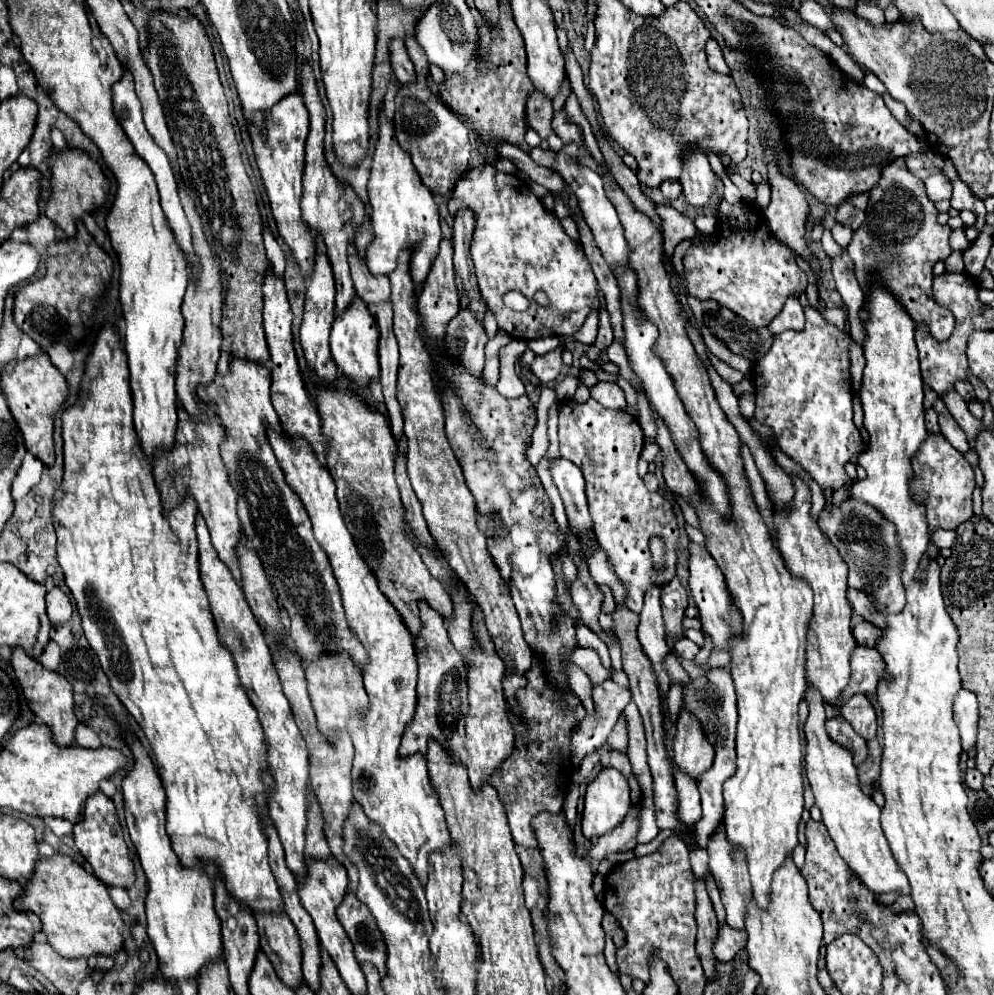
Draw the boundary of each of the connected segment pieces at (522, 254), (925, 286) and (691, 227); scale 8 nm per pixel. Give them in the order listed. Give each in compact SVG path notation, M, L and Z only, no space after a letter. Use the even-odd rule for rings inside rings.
M481 164L479 168L469 170L465 178L453 189L448 201L448 210L454 217L457 210L464 207L473 208L477 214L477 230L473 234L473 246L471 246L471 258L475 262L475 272L479 280L481 296L485 298L487 306L493 310L493 316L497 320L497 326L511 334L513 338L529 340L529 338L547 338L547 336L573 336L585 322L587 314L593 308L599 308L597 298L597 280L593 278L593 270L589 260L583 254L583 248L579 242L571 240L565 230L561 228L555 214L547 212L541 204L541 200L531 192L527 184L523 184L513 174L503 174L491 164ZM511 290L521 292L525 298L529 298L529 308L525 312L513 312L503 304L503 296ZM535 292L545 292L549 298L549 306L539 306L535 302Z
M899 158L899 162L893 162L883 170L879 186L871 190L865 222L847 246L847 254L855 264L855 276L865 298L875 284L883 286L897 304L903 306L913 322L925 324L929 334L939 342L945 342L955 328L953 314L937 304L931 292L935 262L945 262L951 254L951 232L953 230L947 224L941 226L937 222L937 208L927 198L923 180L913 176L907 170L905 160Z
M657 206L657 214L663 220L663 232L665 232L665 250L667 256L673 256L675 246L685 240L685 238L693 238L693 234L697 234L697 226L693 224L693 220L685 218L683 214L679 214L675 208L671 206Z

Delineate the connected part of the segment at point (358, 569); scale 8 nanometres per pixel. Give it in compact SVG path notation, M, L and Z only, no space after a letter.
M269 430L269 442L285 472L287 484L301 498L311 518L317 542L329 556L333 574L343 596L347 622L371 656L371 662L363 674L363 684L371 700L369 718L365 718L365 726L357 726L357 722L349 726L349 734L355 746L355 800L361 804L367 818L375 822L383 830L383 834L397 846L401 856L409 860L413 872L421 880L421 886L425 886L429 876L429 856L433 852L447 854L451 838L445 830L445 818L437 802L437 794L433 794L429 782L427 760L417 754L417 758L405 758L405 762L401 762L397 752L403 732L413 720L417 708L417 656L413 648L413 638L401 622L397 610L377 588L373 574L369 574L365 560L357 552L355 542L339 512L335 482L325 464L317 458L317 454L313 454L313 450L309 450L309 446L301 446L301 442L293 442L293 438L289 436L281 436Z

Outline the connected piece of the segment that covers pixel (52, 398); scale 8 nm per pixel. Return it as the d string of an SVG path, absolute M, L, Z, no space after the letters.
M39 354L33 358L25 358L15 364L11 374L1 374L1 390L7 396L9 408L21 426L27 450L39 458L45 466L53 466L53 420L55 412L63 406L69 396L69 386L65 376L51 364L47 354Z

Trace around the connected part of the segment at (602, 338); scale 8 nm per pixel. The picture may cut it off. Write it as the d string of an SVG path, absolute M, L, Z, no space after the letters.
M605 304L601 306L599 310L599 334L597 334L597 342L591 346L591 350L595 350L597 354L607 348L609 344L613 342L613 328L611 328L611 322L609 322L609 314L607 314L607 308Z

